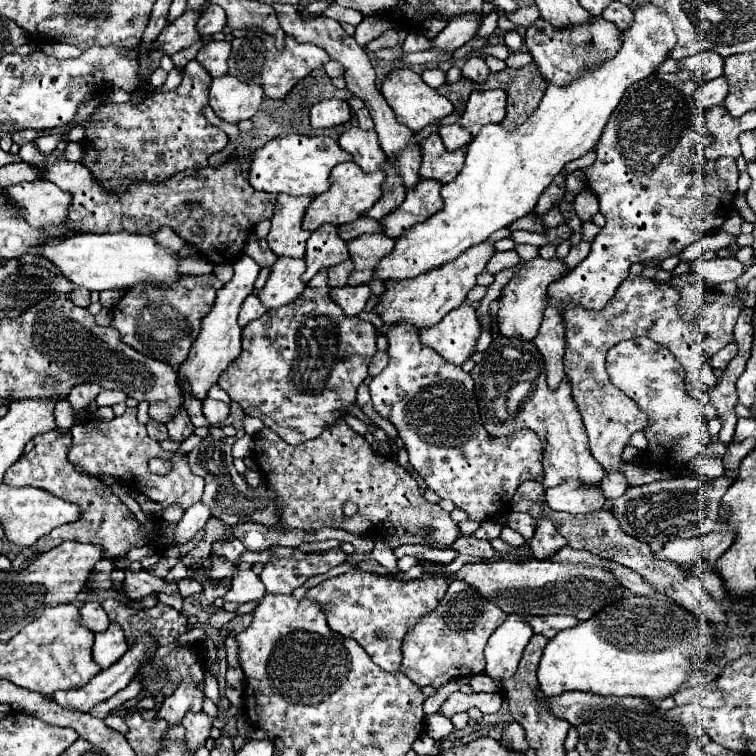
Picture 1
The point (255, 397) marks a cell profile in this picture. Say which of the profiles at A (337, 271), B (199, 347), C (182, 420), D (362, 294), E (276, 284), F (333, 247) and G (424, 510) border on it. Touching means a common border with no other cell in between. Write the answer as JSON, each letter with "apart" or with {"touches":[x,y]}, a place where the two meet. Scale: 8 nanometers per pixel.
{"A":{"touches":[327,278]},"B":{"touches":[234,359]},"C":"apart","D":{"touches":[339,305]},"E":{"touches":[290,301]},"F":{"touches":[317,273]},"G":{"touches":[302,441]}}

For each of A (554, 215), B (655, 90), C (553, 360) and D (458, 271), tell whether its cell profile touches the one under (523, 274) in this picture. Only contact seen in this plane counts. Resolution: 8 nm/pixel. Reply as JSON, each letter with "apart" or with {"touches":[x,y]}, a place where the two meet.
{"A":"apart","B":{"touches":[552,283]},"C":{"touches":[540,323]},"D":"apart"}

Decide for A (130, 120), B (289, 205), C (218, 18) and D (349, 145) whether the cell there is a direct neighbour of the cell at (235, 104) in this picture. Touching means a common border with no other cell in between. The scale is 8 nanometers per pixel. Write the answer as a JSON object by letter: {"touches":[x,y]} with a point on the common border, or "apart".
{"A":{"touches":[208,91]},"B":"apart","C":"apart","D":"apart"}

